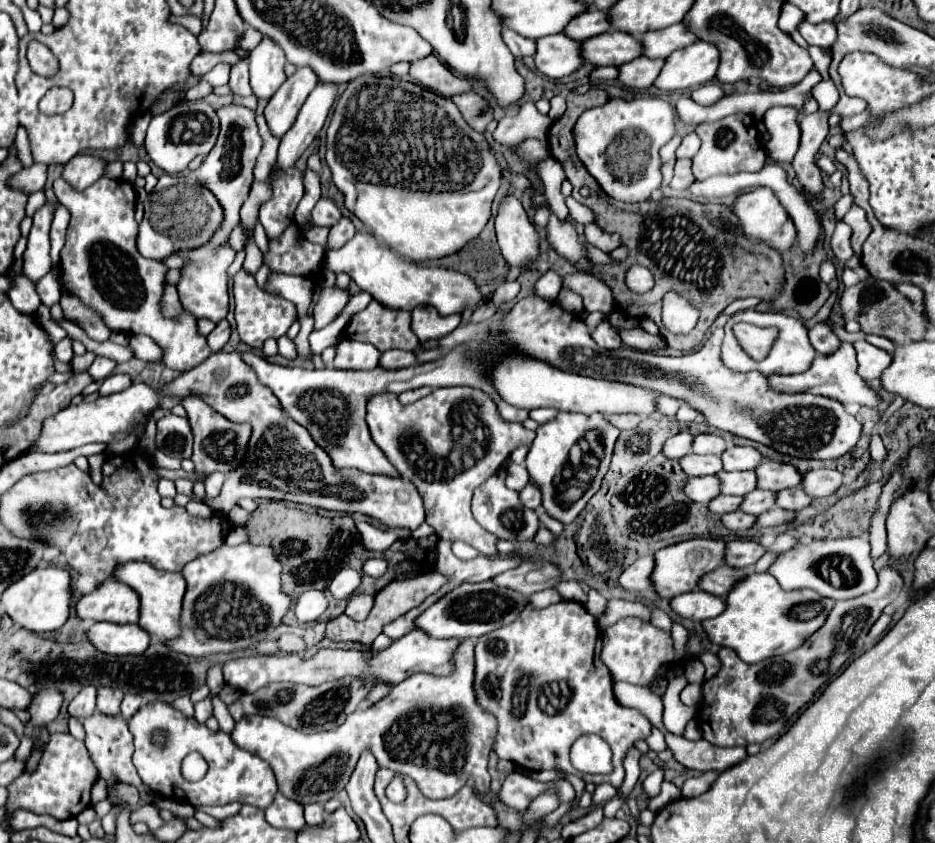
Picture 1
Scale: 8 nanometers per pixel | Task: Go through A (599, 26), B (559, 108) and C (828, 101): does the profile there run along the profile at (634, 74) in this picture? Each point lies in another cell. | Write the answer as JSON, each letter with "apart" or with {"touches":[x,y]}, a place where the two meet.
{"A":"apart","B":"apart","C":"apart"}

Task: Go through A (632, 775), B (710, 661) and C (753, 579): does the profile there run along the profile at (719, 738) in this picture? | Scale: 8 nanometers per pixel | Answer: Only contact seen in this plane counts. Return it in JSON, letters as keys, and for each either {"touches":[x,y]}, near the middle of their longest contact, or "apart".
{"A":"apart","B":{"touches":[718,669]},"C":{"touches":[779,654]}}

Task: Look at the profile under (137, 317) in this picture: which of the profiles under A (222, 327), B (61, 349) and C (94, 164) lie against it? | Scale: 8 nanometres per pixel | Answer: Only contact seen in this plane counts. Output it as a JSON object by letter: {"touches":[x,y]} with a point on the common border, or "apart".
{"A":{"touches":[208,344]},"B":"apart","C":{"touches":[74,186]}}

